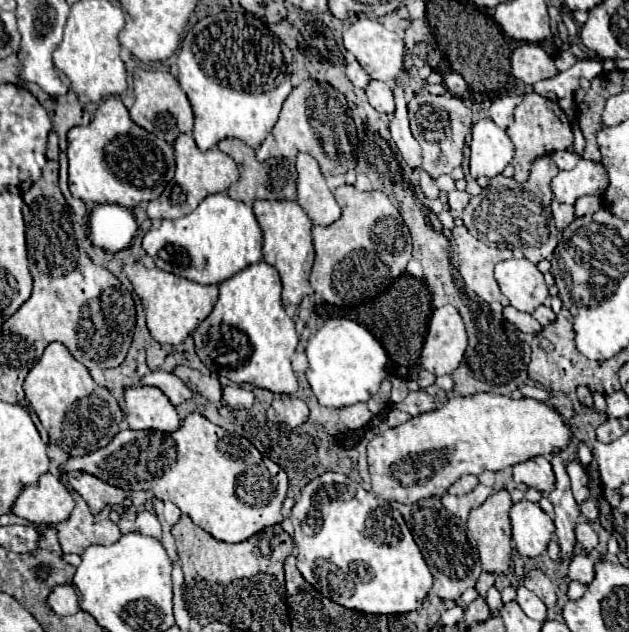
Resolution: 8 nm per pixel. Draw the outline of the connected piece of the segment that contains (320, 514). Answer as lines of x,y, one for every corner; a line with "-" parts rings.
326,472
308,482
292,508
292,524
292,538
298,544
298,570
322,596
344,608
370,614
404,614
418,610
432,588
430,568
426,566
402,514
394,510
388,500
364,490
344,474

